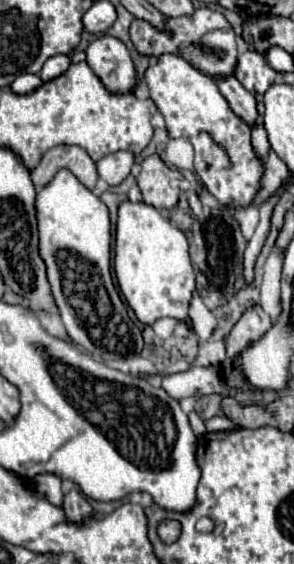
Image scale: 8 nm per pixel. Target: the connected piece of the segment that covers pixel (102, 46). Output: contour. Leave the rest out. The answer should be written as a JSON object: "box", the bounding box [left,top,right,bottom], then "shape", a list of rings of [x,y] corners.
{"box":[88,36,136,92],"shape":[[[114,36],[96,38],[88,50],[88,64],[110,92],[132,92],[136,70],[130,52],[122,40]]]}

